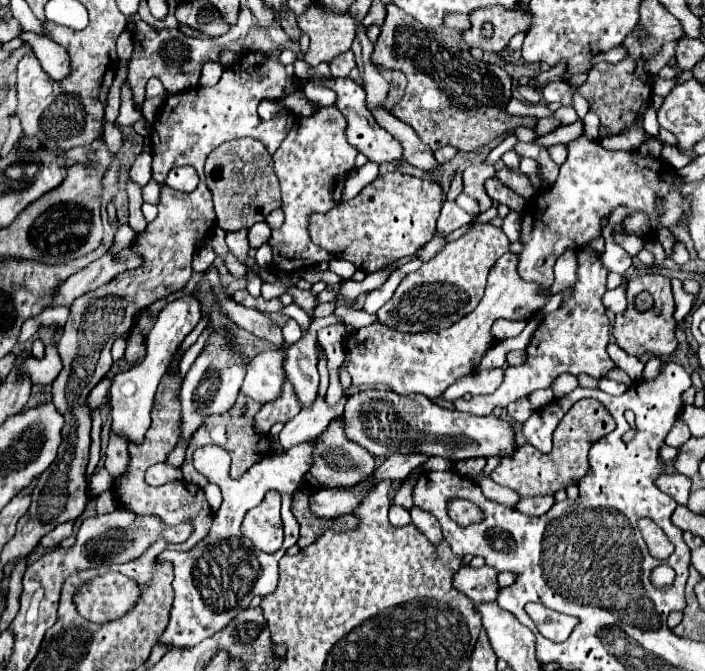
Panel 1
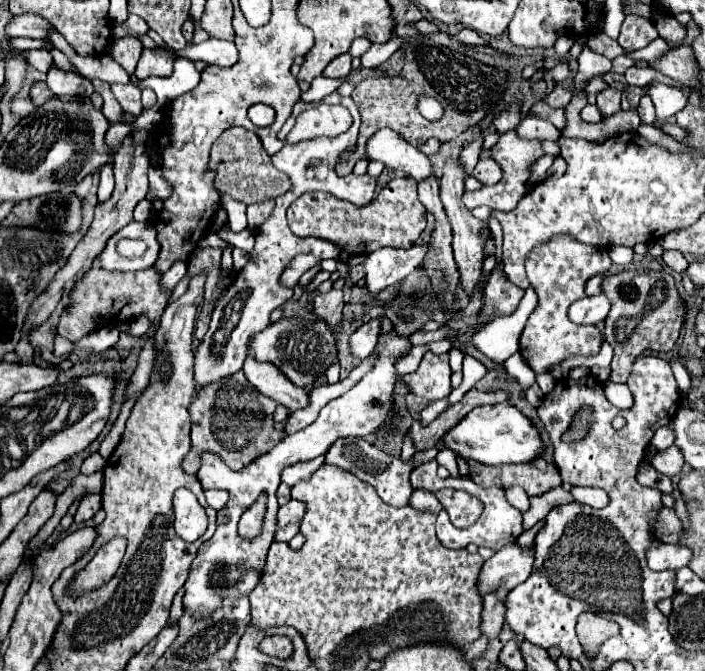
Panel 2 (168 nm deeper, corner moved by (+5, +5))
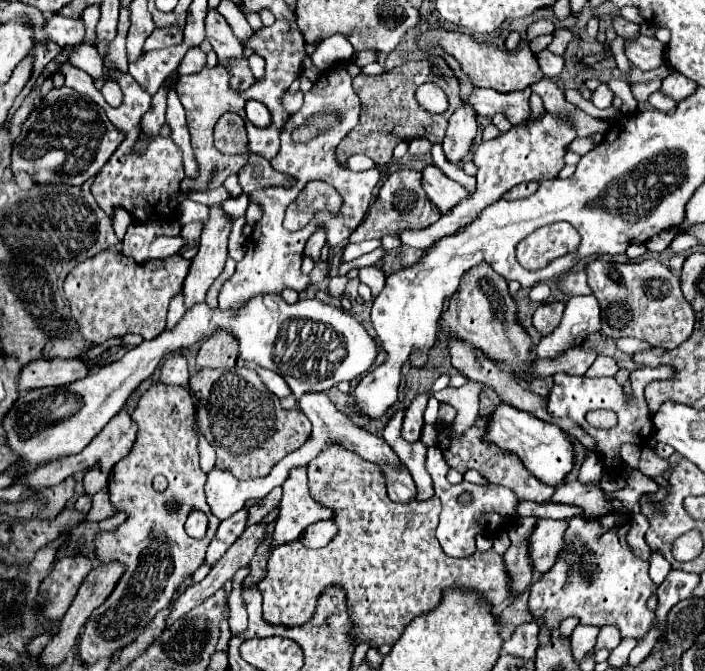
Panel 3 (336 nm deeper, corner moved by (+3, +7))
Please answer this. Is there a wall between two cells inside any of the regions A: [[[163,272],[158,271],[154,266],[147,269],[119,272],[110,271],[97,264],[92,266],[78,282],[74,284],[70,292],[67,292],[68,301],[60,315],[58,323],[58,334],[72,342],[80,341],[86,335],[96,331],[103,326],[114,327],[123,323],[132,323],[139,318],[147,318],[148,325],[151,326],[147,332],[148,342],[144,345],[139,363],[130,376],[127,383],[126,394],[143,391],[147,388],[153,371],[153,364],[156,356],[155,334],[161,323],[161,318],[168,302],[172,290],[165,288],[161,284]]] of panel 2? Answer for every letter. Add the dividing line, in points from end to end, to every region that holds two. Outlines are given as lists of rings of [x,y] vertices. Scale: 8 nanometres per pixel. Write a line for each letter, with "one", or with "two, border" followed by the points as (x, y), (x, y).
A: one

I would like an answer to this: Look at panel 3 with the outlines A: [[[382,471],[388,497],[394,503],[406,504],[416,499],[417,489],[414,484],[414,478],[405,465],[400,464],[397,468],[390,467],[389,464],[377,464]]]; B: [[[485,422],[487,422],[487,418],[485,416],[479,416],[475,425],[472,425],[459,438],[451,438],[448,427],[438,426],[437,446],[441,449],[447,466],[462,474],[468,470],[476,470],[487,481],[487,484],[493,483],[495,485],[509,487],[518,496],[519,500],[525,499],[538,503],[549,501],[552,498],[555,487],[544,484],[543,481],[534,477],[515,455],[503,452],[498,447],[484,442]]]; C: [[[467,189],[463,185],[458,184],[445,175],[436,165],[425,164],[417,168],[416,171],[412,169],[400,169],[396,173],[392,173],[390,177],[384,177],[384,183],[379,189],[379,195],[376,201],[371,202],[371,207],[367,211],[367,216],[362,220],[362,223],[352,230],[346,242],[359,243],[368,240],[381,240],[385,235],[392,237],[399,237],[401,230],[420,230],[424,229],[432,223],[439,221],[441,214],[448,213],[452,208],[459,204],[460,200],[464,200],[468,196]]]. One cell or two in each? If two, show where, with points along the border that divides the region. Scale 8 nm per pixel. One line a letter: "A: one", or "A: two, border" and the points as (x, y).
A: one
B: one
C: two, border (420, 168), (420, 183), (423, 191), (441, 213)

